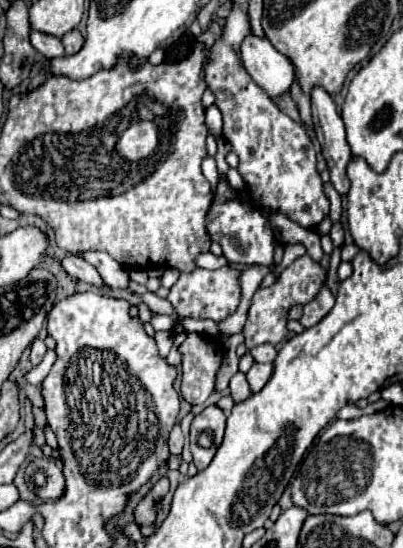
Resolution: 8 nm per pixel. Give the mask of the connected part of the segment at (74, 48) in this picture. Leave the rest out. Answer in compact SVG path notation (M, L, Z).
M71 30L71 32L67 32L61 40L63 40L63 46L65 46L65 54L67 54L67 56L79 52L81 46L83 46L83 42L85 42L79 30Z

